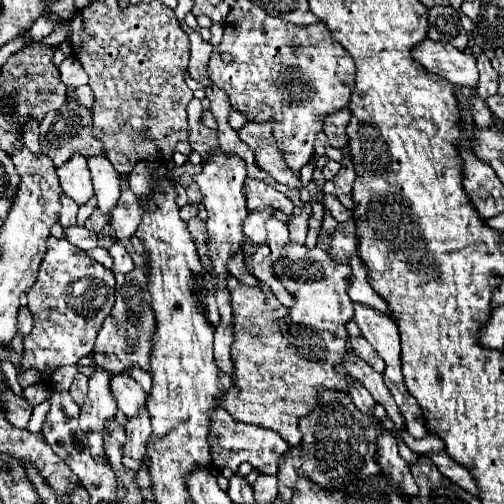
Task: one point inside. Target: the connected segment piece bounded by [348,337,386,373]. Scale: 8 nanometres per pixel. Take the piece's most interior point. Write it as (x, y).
(359, 344)

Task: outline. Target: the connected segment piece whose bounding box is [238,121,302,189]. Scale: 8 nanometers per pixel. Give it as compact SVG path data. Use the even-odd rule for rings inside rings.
M248 123L238 131L238 135L246 145L254 149L258 165L268 171L278 183L302 189L300 173L292 173L292 169L284 165L284 157L280 157L280 147L276 145L276 137L272 137L272 123Z

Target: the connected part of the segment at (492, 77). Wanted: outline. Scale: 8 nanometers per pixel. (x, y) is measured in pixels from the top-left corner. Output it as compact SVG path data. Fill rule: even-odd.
M480 53L476 59L478 59L478 69L480 69L480 87L476 89L476 93L482 99L488 99L496 95L498 91L498 73L492 69L490 59L484 53Z

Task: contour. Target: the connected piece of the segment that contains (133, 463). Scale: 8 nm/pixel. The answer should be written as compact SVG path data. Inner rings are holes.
M142 411L140 417L128 421L128 425L126 425L126 449L124 449L124 457L122 457L122 463L126 469L132 469L132 471L140 471L144 467L148 469L146 445L148 445L150 433L152 433L152 429L150 429L148 411Z

